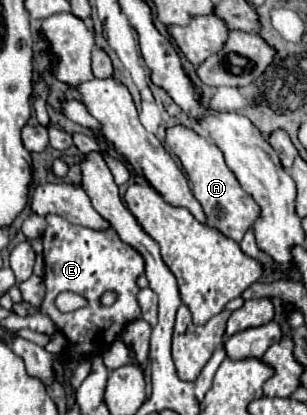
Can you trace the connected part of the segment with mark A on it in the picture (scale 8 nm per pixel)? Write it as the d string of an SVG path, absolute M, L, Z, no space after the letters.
M182 126L168 128L166 144L180 158L180 162L182 162L186 174L188 174L188 180L192 184L192 192L194 192L196 200L202 204L202 208L206 212L208 226L220 230L226 238L232 238L234 242L240 242L244 238L246 230L252 228L254 222L260 218L260 206L254 202L254 198L248 192L242 190L238 178L226 166L224 154L220 152L220 148L210 144L208 140L204 140L196 132L192 132L188 128L182 128Z

